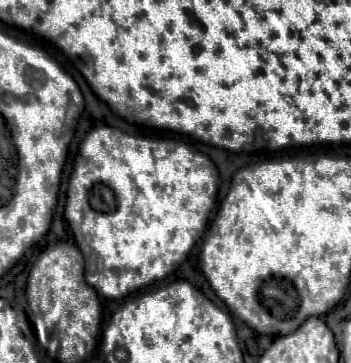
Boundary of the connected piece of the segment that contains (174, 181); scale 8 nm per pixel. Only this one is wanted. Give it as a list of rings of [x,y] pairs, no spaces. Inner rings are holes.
[[[107,125],[92,128],[85,135],[85,139],[81,141],[79,153],[75,157],[75,167],[73,167],[73,172],[67,187],[67,199],[64,212],[67,223],[69,223],[71,231],[73,231],[73,237],[75,237],[77,245],[79,245],[79,249],[83,251],[83,255],[85,255],[85,263],[87,263],[87,267],[85,267],[85,281],[101,297],[107,297],[107,299],[123,299],[131,291],[137,291],[141,287],[149,287],[155,281],[161,281],[163,277],[167,277],[171,271],[175,271],[185,261],[185,257],[189,255],[189,251],[193,249],[193,245],[199,241],[199,237],[203,235],[203,231],[206,231],[209,215],[211,215],[211,211],[216,207],[217,191],[218,171],[215,163],[208,156],[187,144],[171,139],[154,139],[132,135],[121,131],[121,129]]]

